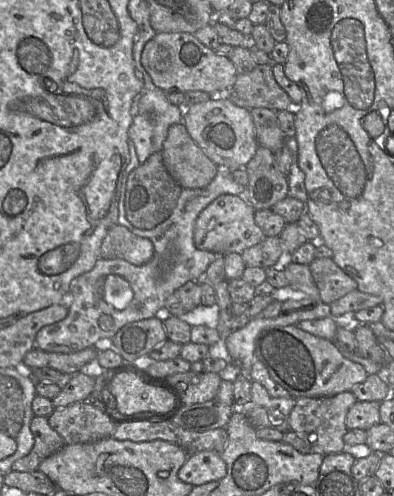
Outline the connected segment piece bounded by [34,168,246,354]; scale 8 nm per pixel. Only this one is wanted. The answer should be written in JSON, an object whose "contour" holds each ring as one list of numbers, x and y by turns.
{"contour":[[218,168,218,172,217,172,215,178,212,180,212,182,207,187,201,188,201,189,182,189,181,194,179,196,179,199,177,201,177,204,176,204,174,210,172,211,171,215,164,222,157,225,155,228,153,228,151,230,142,230,142,229,137,228,137,229,134,229,134,231,127,228,134,235,148,239,151,241,151,243,153,244,153,248,154,248,154,254,153,254,152,259,144,265,136,266,136,265,134,265,134,264,132,264,122,258,108,259,108,258,99,257,97,259,94,267,90,271,78,276,77,278,75,278,72,281,72,283,70,285,69,292,68,292,68,299,64,302,64,304,68,306,67,316,59,322,56,322,54,324,50,324,50,325,47,325,47,326,44,326,43,328,41,328,36,335,34,348,38,348,38,349,40,349,42,351,46,351,46,352,64,353,64,354,78,352,78,351,81,351,81,350,88,348,88,347,96,347,98,350,101,350,104,345,108,345,110,343,111,339,115,336,115,334,118,332,118,330,121,329,126,324,129,324,129,323,132,323,135,321,139,321,139,320,152,318,152,317,158,317,159,319,161,319,161,313,163,313,163,306,165,304,166,299,175,290,177,290,178,288,180,288,181,286,183,286,185,283,187,283,189,281,201,282,204,279,206,270,209,267,209,265,216,259,217,256,222,256,222,255,216,255,216,254,209,252,209,251,198,250,195,247,195,245,194,245,194,227,195,227,195,223,196,223,196,220,197,220,199,214,203,211,203,209,205,209,216,198,218,198,221,195,240,196,245,191,245,189,246,189,245,186,240,185,234,181,234,179,232,177,232,171,233,170,229,170,227,168]]}

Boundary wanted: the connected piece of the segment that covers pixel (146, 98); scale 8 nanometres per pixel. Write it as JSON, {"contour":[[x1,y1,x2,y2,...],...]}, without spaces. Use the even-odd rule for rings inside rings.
{"contour":[[136,61,135,68,136,76,143,81,143,88,133,100,133,117,128,130,128,138,134,144,138,161,142,164,150,155,162,151,169,127,173,124,182,124,184,108,170,104,167,94,153,84,149,74,137,69]]}

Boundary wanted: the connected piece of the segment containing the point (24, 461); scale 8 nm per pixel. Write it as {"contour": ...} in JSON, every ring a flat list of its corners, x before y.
{"contour":[[35,415,31,420,30,430,34,438,33,448,29,454,13,463,11,467,13,471,38,470,44,459,66,445,64,439,49,425,47,417]]}

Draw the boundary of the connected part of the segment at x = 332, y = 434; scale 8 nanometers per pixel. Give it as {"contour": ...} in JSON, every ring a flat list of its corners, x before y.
{"contour":[[351,391,341,392,329,397,299,397,289,415,289,429,309,444,312,452,322,456,337,454,346,450,343,440,348,431,346,415,358,400]]}

